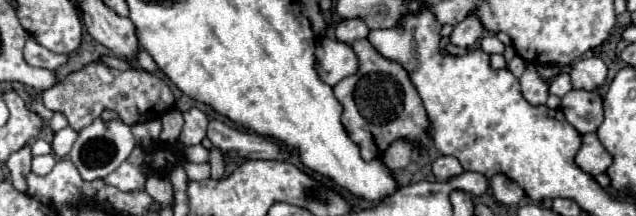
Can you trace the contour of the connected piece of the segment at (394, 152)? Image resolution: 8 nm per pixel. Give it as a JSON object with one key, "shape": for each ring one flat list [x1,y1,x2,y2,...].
{"shape":[[399,138,399,140,391,142,391,146,383,152,383,160,395,172,405,168,411,160,411,142,405,140,405,138]]}

